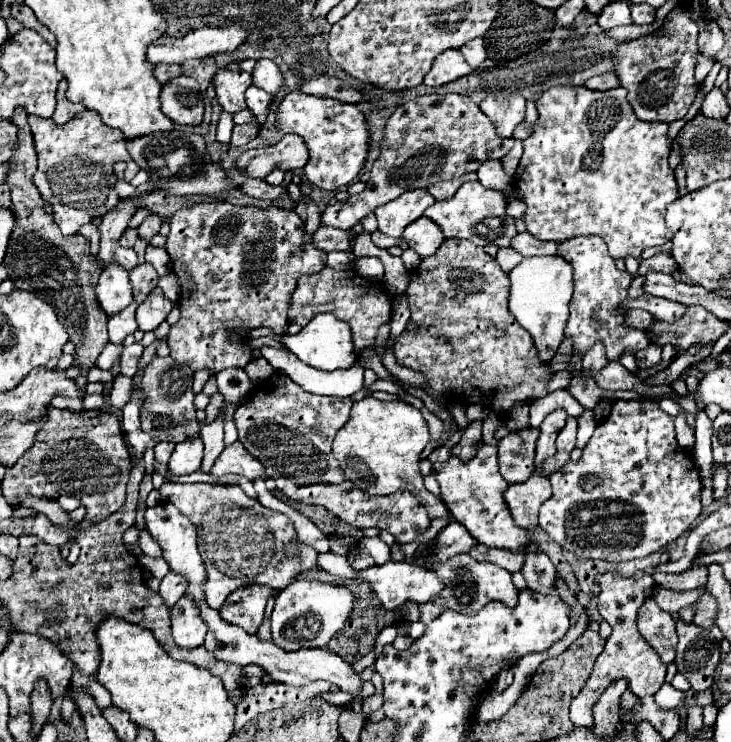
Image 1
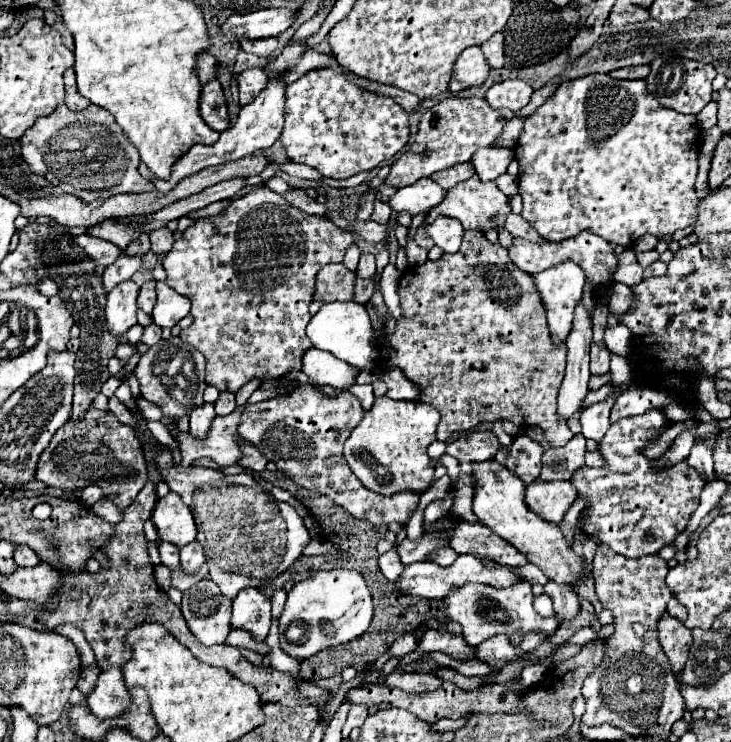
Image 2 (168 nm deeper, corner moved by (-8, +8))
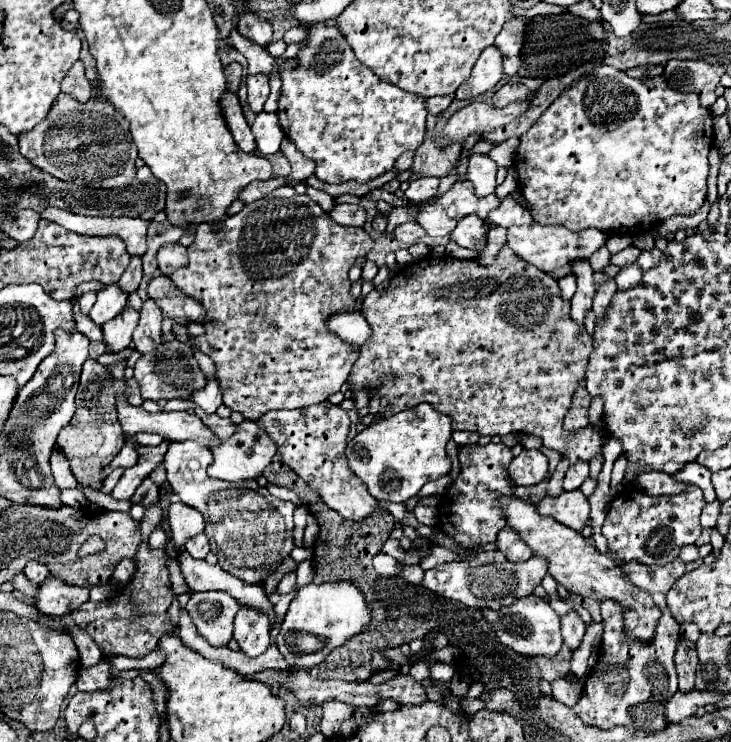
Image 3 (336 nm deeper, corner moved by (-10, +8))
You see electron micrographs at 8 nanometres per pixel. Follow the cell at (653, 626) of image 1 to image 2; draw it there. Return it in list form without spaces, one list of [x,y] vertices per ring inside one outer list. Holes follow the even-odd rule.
[[[666,614],[666,616],[662,616],[662,620],[658,620],[658,636],[660,636],[660,644],[672,664],[672,672],[680,674],[684,668],[686,656],[688,656],[688,648],[692,644],[690,630],[684,626],[684,622]]]

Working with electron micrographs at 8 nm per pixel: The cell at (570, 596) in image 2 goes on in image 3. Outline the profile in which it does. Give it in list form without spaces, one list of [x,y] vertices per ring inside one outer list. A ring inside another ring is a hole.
[[[570,612],[570,614],[562,616],[562,636],[564,636],[564,644],[570,648],[570,652],[580,648],[584,632],[586,632],[586,624],[580,620],[578,614]]]

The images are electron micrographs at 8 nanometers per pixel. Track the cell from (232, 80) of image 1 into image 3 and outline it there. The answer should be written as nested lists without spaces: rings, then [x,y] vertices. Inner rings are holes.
[[[252,74],[246,78],[246,86],[248,86],[248,104],[258,114],[264,108],[264,102],[270,94],[268,76],[266,74]]]

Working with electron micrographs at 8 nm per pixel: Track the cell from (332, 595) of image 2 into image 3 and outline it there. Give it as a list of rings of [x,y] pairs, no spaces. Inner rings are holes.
[[[350,582],[320,584],[320,586],[308,584],[304,588],[300,588],[296,598],[290,602],[290,608],[288,608],[284,622],[280,626],[280,632],[276,636],[276,646],[278,646],[280,654],[288,660],[290,666],[312,668],[312,666],[324,662],[324,658],[334,648],[342,646],[348,638],[364,632],[364,628],[368,626],[368,620],[370,620],[368,604],[358,586],[354,586]],[[300,636],[314,636],[318,642],[322,642],[322,646],[314,652],[306,652],[306,650],[302,650],[302,644],[298,640]]]

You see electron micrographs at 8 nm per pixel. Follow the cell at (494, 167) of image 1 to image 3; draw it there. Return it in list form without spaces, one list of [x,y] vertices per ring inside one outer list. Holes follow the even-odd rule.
[[[472,154],[468,160],[466,180],[474,184],[476,196],[488,196],[496,190],[496,162],[486,154]]]

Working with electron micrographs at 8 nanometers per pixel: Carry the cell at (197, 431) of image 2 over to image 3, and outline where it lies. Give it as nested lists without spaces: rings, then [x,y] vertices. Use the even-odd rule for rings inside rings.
[[[210,376],[206,378],[206,386],[196,392],[196,396],[192,396],[192,400],[204,408],[208,414],[214,414],[216,408],[222,404],[222,388],[220,388],[220,382],[218,382],[218,376]]]

